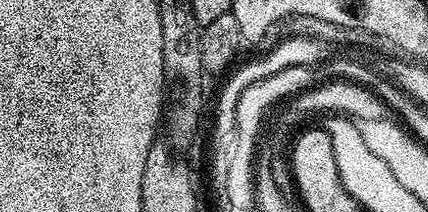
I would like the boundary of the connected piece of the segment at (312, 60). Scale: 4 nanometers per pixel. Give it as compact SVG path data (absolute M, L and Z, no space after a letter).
M295 36L288 38L279 43L274 49L263 54L261 58L241 67L225 84L219 94L217 102L217 114L213 124L213 132L211 134L211 160L213 164L213 172L211 178L215 182L219 182L220 191L235 192L247 188L249 166L254 163L253 152L256 145L254 143L246 143L239 134L236 122L236 104L243 94L243 90L249 88L255 82L263 80L269 76L281 72L287 67L307 66L312 67L325 62L329 52L325 42L317 38L309 38L303 36Z

